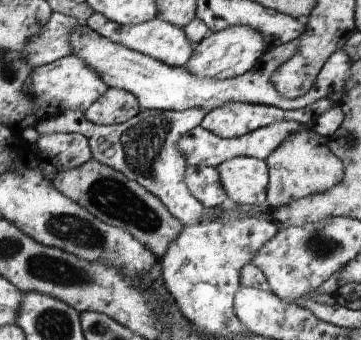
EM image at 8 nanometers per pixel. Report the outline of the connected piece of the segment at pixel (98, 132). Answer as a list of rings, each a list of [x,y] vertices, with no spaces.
[[[203,108],[183,111],[140,110],[135,117],[126,122],[100,126],[85,119],[79,110],[67,110],[47,121],[38,121],[33,126],[41,136],[45,134],[81,134],[85,136],[89,140],[93,159],[122,173],[131,181],[137,181],[149,193],[158,197],[167,211],[175,219],[181,221],[184,226],[257,217],[249,216],[246,211],[237,212],[233,209],[223,209],[223,206],[217,207],[218,211],[213,212],[212,209],[207,209],[187,187],[185,178],[188,165],[185,156],[178,148],[178,139],[190,129],[201,126],[206,113],[206,109]]]

